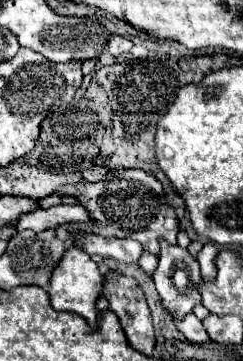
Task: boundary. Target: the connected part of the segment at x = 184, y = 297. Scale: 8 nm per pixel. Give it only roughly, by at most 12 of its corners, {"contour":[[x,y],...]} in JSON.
{"contour":[[161,242],[153,276],[173,322],[201,304],[199,262]]}

